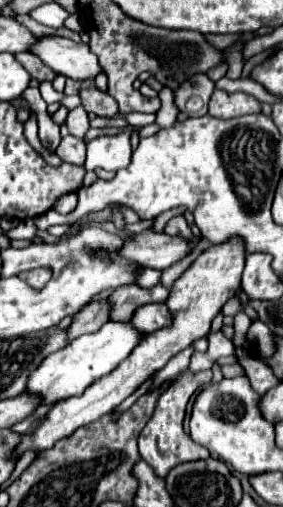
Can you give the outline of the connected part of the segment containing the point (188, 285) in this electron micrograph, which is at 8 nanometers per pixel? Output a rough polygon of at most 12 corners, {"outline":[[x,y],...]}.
{"outline":[[246,242],[206,248],[174,282],[174,326],[80,396],[54,404],[16,456],[112,412],[204,338],[240,290]]}

